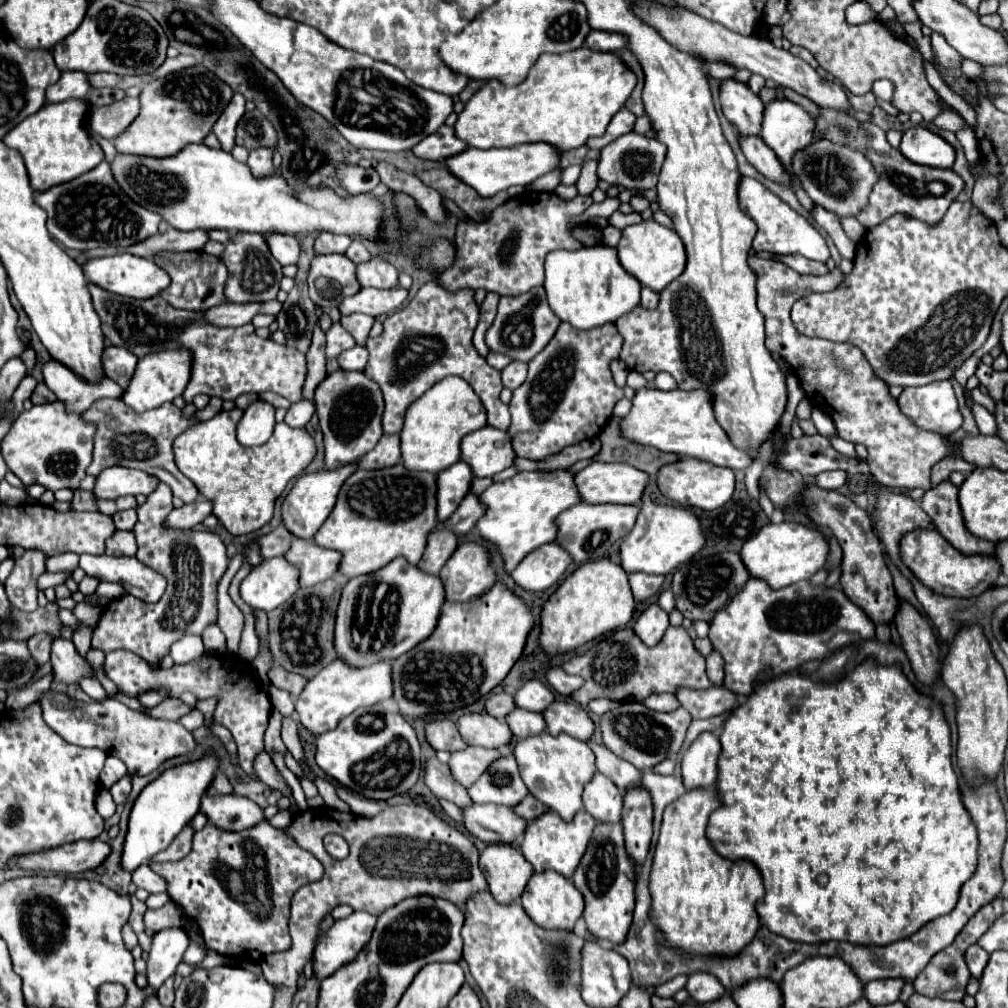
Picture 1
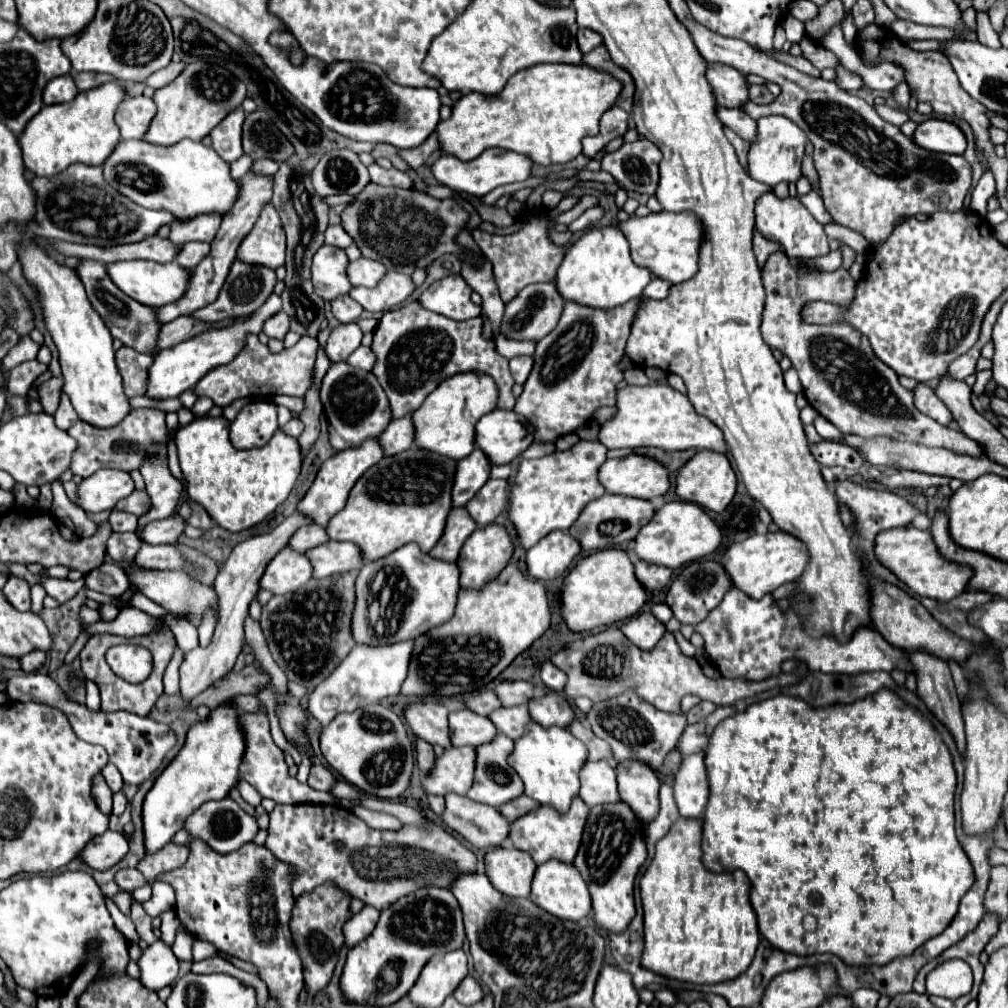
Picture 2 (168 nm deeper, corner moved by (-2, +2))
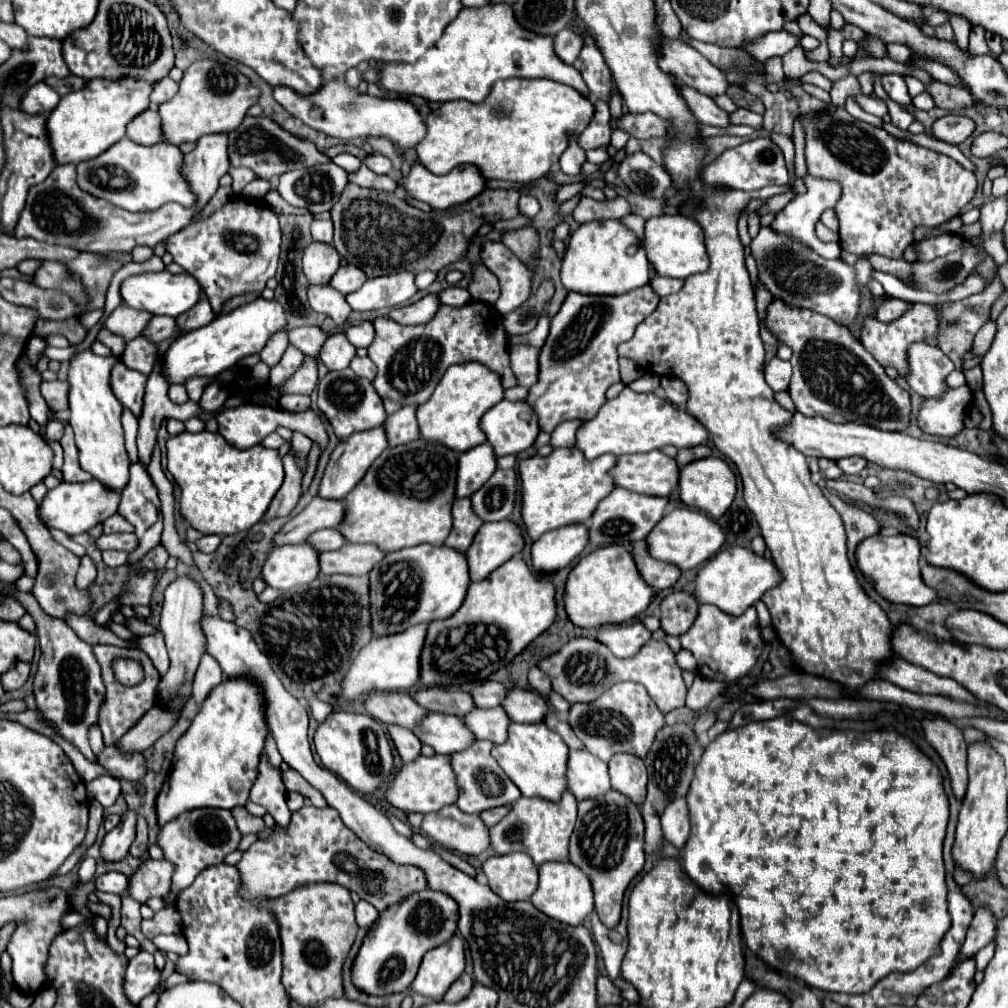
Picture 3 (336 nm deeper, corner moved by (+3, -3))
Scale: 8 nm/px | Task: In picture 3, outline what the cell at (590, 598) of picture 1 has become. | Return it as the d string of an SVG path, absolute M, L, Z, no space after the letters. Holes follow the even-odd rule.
M623 545L595 549L579 559L565 583L565 609L569 619L579 627L599 627L609 623L625 623L643 613L653 597L653 589L643 581L633 553Z

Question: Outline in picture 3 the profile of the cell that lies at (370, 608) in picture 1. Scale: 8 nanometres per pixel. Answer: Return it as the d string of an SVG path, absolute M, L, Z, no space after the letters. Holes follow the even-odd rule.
M417 545L401 551L387 553L371 577L371 607L373 607L373 633L377 637L405 631L417 623L431 623L447 619L465 601L469 589L469 565L465 553L447 545Z

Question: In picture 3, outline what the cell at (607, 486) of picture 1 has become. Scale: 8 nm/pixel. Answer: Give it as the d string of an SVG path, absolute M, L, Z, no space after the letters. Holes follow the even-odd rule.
M663 451L623 455L611 471L615 483L635 493L669 497L679 483L679 465Z

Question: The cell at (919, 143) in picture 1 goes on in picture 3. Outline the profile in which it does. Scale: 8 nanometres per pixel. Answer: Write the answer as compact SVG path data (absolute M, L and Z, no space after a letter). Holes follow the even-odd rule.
M945 115L935 121L933 125L933 135L945 143L959 145L963 143L975 129L975 121L963 115Z

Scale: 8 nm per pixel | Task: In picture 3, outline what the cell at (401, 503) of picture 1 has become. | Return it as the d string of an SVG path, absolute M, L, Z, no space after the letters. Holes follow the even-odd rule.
M423 437L407 445L387 447L383 455L375 459L375 463L365 473L365 477L357 483L357 487L345 497L349 515L345 515L345 523L339 527L339 531L345 535L349 543L377 543L385 553L421 545L421 543L443 545L453 525L451 507L455 501L457 457L459 453L451 451L449 447L437 441L427 441Z

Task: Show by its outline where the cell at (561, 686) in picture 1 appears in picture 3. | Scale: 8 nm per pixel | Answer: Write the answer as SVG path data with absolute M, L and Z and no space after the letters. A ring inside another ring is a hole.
M533 667L529 671L529 685L533 691L537 691L543 697L547 697L551 693L551 679L539 667Z

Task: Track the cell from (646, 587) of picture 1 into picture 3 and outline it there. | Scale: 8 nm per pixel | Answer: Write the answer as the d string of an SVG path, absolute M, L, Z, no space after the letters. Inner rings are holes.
M637 541L633 547L633 555L635 555L635 563L643 575L643 579L653 587L653 591L663 591L669 589L677 583L677 579L681 577L681 569L673 563L665 563L665 561L657 561L649 555L647 549L647 541Z

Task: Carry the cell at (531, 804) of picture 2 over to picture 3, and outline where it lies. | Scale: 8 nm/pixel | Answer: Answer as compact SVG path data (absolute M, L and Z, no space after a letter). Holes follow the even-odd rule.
M495 807L495 809L489 809L489 811L479 813L479 817L481 817L481 821L483 821L487 827L493 827L493 825L499 823L507 813L509 813L509 807Z

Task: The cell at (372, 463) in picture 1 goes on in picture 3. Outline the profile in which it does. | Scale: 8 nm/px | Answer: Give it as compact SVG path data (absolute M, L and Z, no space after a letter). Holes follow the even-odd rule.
M405 405L401 407L401 411L387 417L385 431L387 431L389 445L405 445L405 443L411 443L413 439L419 439L415 411L417 411L417 405Z

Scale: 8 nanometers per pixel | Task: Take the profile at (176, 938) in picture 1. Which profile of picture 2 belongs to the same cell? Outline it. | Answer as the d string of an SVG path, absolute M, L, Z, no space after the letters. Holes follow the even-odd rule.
M160 938L144 950L138 966L142 972L140 982L156 992L164 986L172 986L178 976L178 958L174 956L172 946Z

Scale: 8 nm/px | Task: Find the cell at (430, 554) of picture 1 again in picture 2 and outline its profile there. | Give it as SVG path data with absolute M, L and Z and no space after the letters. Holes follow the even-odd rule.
M452 508L446 520L446 528L438 544L430 550L432 558L442 562L456 562L464 540L476 530L476 524L466 514L466 508Z

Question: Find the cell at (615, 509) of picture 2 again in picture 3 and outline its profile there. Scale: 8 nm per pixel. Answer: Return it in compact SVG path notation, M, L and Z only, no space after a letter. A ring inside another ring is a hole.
M615 487L609 497L605 497L593 517L589 519L589 539L595 545L629 545L637 539L645 539L651 529L661 521L665 509L669 505L669 497L653 497L653 495L639 495L621 487Z

